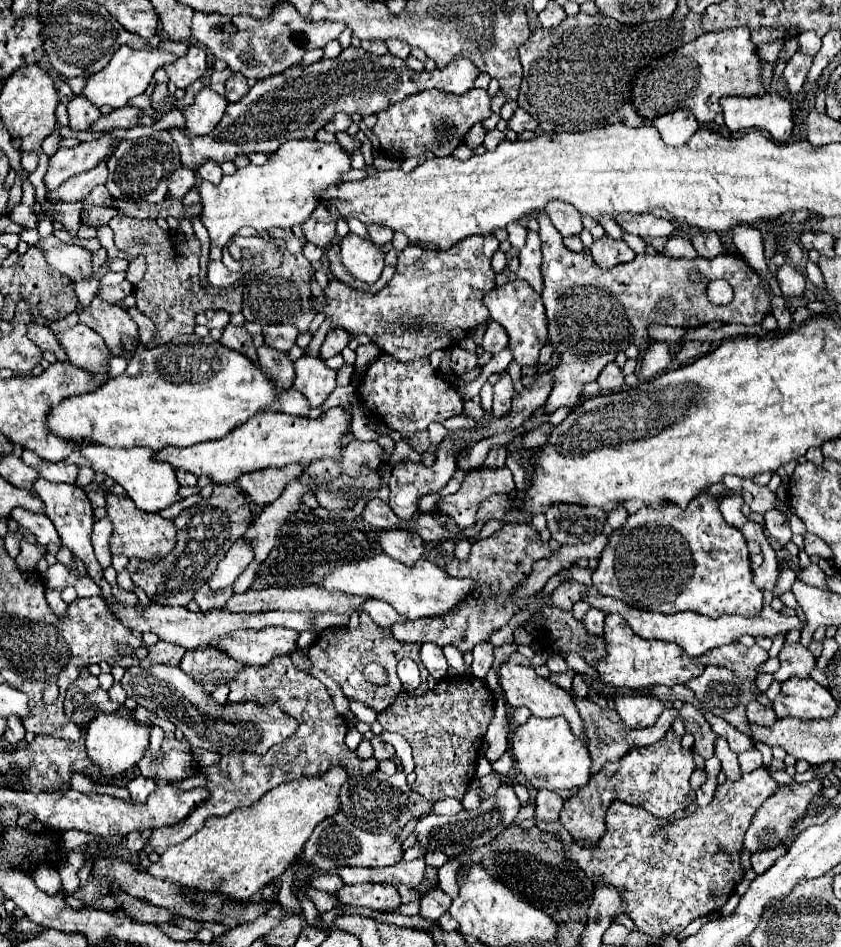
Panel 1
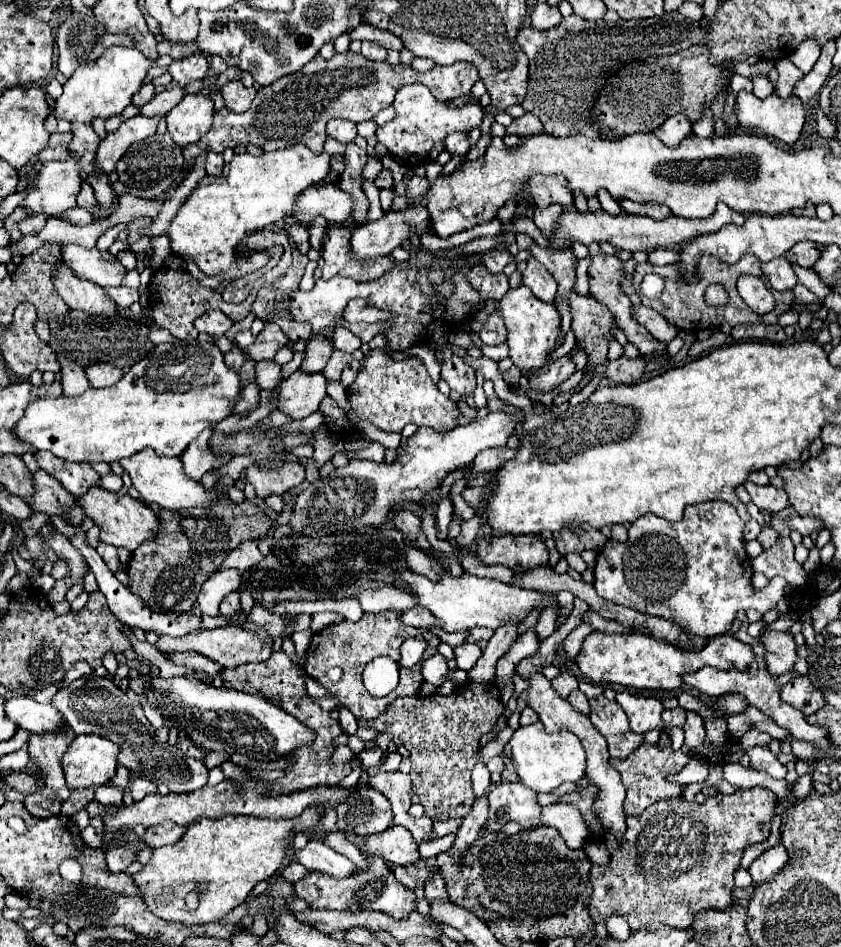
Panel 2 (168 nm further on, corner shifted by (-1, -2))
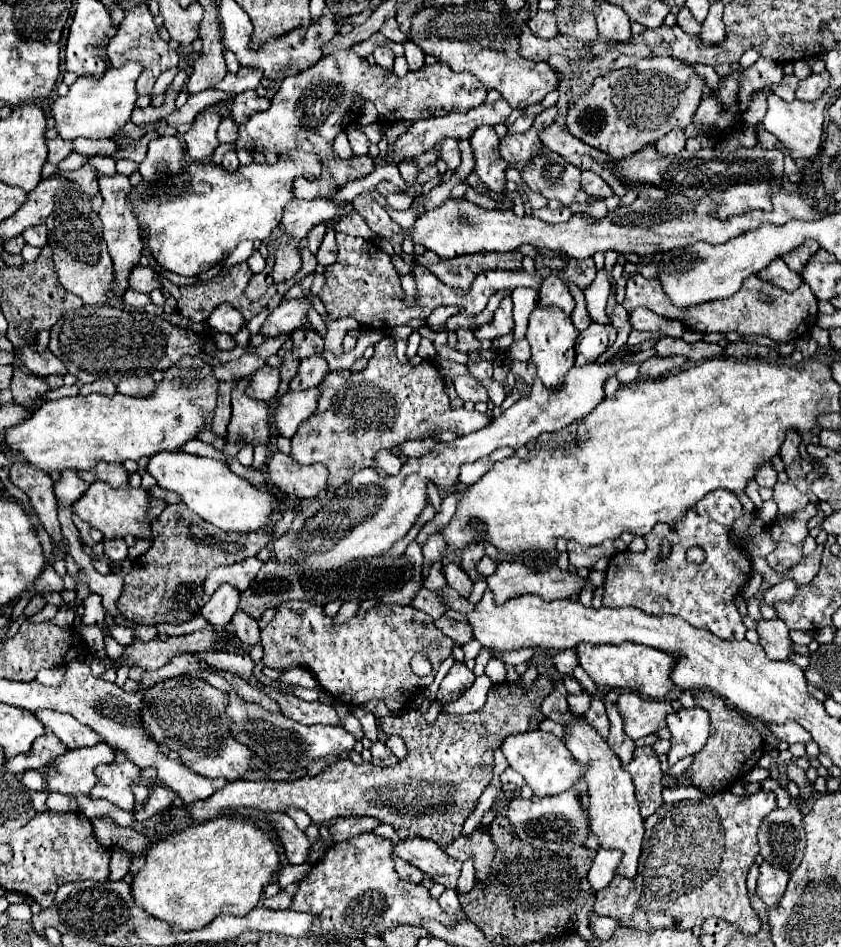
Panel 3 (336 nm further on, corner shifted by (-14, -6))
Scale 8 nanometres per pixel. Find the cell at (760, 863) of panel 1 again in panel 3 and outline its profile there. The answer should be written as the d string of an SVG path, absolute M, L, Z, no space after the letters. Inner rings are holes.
M761 863L759 865L759 881L757 881L757 895L763 899L765 905L777 905L785 893L789 881L789 873L777 865Z

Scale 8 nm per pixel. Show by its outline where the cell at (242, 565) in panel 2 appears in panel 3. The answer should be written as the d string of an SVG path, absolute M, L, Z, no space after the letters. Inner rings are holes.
M251 557L251 559L245 559L243 563L235 563L235 565L227 565L227 567L217 567L205 579L203 601L207 601L219 589L219 585L223 585L223 583L233 585L239 591L245 591L249 587L249 583L255 579L255 575L261 569L261 565L263 565L263 561L259 557Z

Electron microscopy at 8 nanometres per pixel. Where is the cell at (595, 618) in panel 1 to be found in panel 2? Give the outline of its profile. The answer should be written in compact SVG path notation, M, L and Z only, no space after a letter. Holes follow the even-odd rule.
M580 623L580 625L578 625L578 627L576 627L576 629L562 641L566 659L570 659L570 661L576 659L580 647L582 647L582 639L584 639L588 633L592 633L592 627L590 627L588 623Z

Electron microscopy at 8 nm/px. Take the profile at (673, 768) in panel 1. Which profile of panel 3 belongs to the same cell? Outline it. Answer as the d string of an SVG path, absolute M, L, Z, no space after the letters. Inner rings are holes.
M637 747L633 753L633 761L623 765L623 769L633 777L641 817L647 819L661 805L663 771L659 767L659 757L653 747Z

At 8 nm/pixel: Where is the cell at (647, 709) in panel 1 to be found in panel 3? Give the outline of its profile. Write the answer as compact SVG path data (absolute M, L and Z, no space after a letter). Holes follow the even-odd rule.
M623 693L617 701L625 717L625 731L631 739L641 739L663 727L667 727L665 717L673 713L671 703L645 699L639 693Z

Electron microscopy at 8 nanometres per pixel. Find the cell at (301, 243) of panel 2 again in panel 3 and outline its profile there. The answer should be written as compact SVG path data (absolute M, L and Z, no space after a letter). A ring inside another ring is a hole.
M319 225L319 227L315 227L313 231L309 231L309 235L307 235L307 247L311 249L311 253L317 253L317 249L319 249L319 245L321 245L321 239L323 239L323 235L325 235L325 229L327 229L327 225Z

